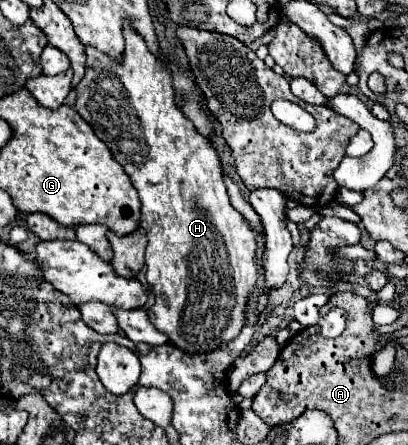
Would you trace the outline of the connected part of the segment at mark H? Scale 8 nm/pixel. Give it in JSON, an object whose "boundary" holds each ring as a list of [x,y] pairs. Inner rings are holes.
{"boundary":[[[129,20],[123,22],[123,34],[125,34],[125,50],[123,50],[123,58],[121,60],[113,60],[107,58],[107,54],[95,50],[93,46],[87,46],[87,62],[85,62],[85,76],[79,82],[79,86],[75,88],[77,92],[77,104],[75,110],[85,118],[85,122],[91,124],[93,132],[97,134],[99,140],[103,140],[107,144],[107,148],[113,152],[113,158],[123,166],[123,170],[127,172],[127,176],[131,178],[131,184],[135,186],[135,190],[139,192],[141,198],[141,228],[147,230],[147,256],[145,256],[145,266],[147,266],[147,282],[153,288],[155,294],[155,304],[147,310],[147,316],[151,320],[151,324],[169,336],[169,342],[175,344],[177,348],[181,348],[183,352],[189,354],[207,354],[213,352],[215,348],[221,348],[225,344],[229,344],[245,326],[247,320],[247,308],[249,308],[249,296],[251,292],[257,288],[257,278],[259,278],[259,270],[257,270],[257,238],[255,232],[251,230],[249,222],[231,206],[229,196],[227,196],[227,188],[225,188],[225,172],[223,172],[223,164],[219,158],[217,148],[213,146],[213,142],[203,136],[197,134],[193,122],[183,114],[183,110],[179,110],[179,106],[175,106],[175,88],[173,88],[173,74],[171,68],[163,62],[163,56],[151,54],[151,50],[147,48],[145,38],[133,28],[133,24]]]}

